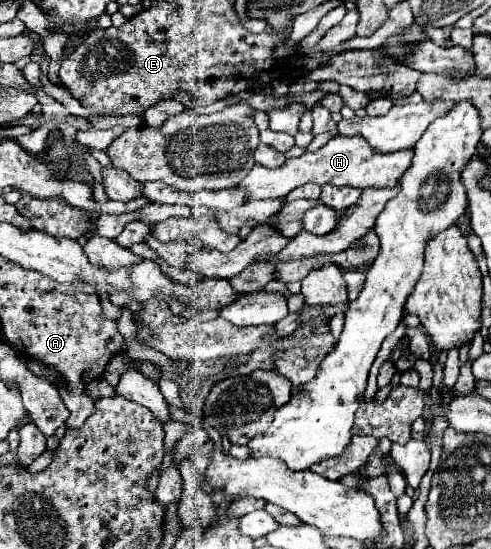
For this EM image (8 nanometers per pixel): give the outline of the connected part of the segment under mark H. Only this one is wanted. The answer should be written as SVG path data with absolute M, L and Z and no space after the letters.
M333 137L327 141L327 145L323 145L321 149L313 151L313 153L305 153L301 157L293 157L287 159L281 167L263 167L259 163L253 165L253 169L247 173L247 177L235 185L235 189L245 193L245 203L253 201L253 199L281 199L285 197L289 191L293 191L299 185L305 183L317 183L317 185L325 185L325 183L333 183L333 185L347 185L347 187L355 187L355 189L367 189L367 187L393 187L393 183L397 183L397 179L409 169L413 159L413 151L411 149L403 149L403 151L395 151L395 153L385 153L381 155L379 151L373 151L373 147L365 145L361 137Z

